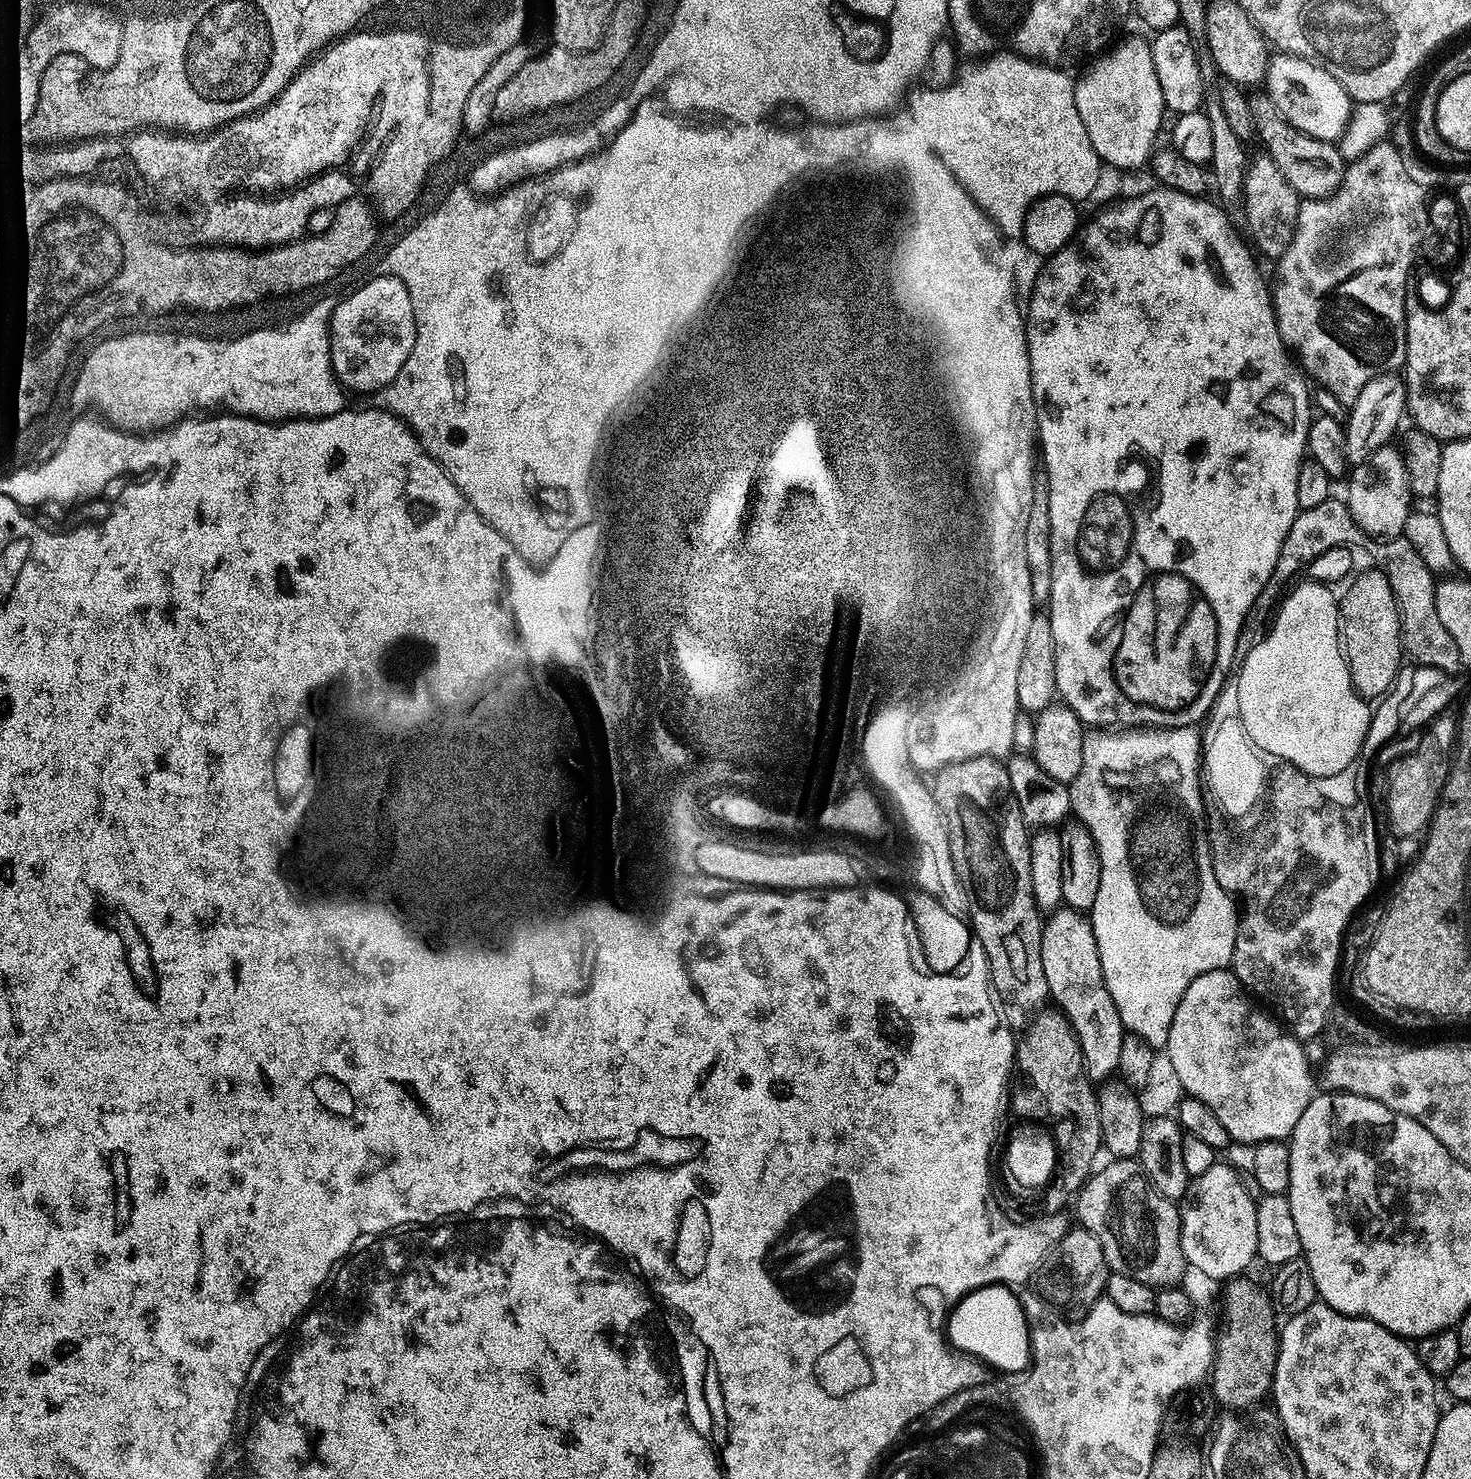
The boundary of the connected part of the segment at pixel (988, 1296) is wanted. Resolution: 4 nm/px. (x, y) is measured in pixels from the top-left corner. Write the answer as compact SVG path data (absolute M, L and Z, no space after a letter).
M1007 1285L976 1288L964 1296L949 1313L946 1335L957 1351L979 1357L995 1371L1023 1373L1031 1365L1028 1322L1015 1293Z

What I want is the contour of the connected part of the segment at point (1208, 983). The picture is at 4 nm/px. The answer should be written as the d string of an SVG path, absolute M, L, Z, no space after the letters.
M1228 968L1210 970L1194 978L1194 982L1186 986L1186 994L1182 994L1182 1002L1178 1002L1166 1049L1183 1091L1189 1097L1204 1102L1236 1144L1247 1146L1258 1145L1263 1140L1287 1141L1294 1126L1298 1126L1298 1118L1302 1118L1302 1110L1310 1106L1314 1095L1312 1068L1304 1053L1305 1045L1275 1019L1272 1021L1266 1013L1259 1012L1252 1003L1253 997L1236 973Z

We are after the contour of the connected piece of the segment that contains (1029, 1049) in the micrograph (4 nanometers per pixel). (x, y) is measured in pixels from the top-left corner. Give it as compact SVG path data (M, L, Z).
M1041 1011L1025 1029L1023 1038L1017 1043L1016 1064L1027 1079L1034 1082L1036 1091L1041 1091L1051 1099L1051 1104L1056 1111L1061 1111L1064 1116L1075 1116L1079 1124L1088 1124L1088 1120L1096 1120L1096 1126L1101 1126L1101 1112L1097 1104L1095 1087L1084 1071L1084 1059L1081 1054L1081 1046L1077 1042L1076 1034L1069 1024L1067 1017L1058 1011Z

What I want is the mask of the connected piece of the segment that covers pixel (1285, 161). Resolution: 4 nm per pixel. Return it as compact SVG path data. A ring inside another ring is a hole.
M1263 91L1255 92L1248 98L1253 129L1258 133L1258 140L1260 136L1261 142L1264 143L1266 154L1282 170L1292 189L1304 198L1328 196L1335 191L1346 167L1339 147L1333 141L1319 140L1310 134L1302 134L1285 122L1269 96Z

